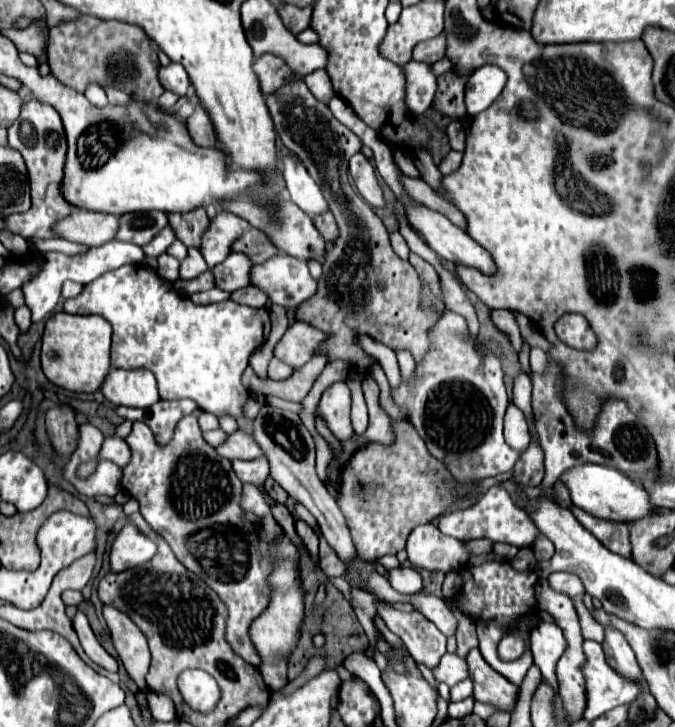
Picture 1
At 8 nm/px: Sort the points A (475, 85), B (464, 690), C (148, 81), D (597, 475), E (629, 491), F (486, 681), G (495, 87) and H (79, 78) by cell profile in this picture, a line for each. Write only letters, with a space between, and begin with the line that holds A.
A G
B
C H
D E
F

